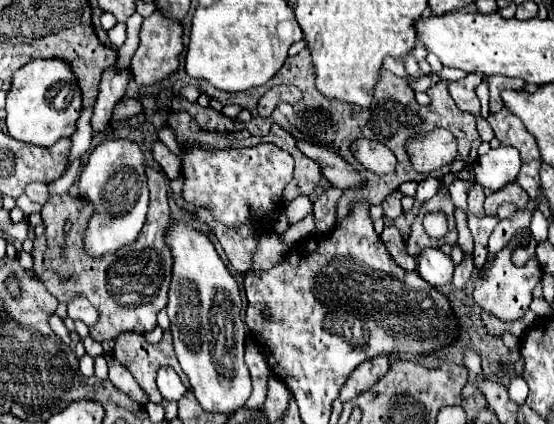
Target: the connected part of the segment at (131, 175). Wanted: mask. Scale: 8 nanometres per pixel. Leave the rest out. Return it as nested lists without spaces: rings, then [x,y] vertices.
[[[111,138],[101,142],[91,152],[89,162],[79,176],[79,192],[97,208],[83,236],[85,250],[89,252],[89,256],[97,258],[107,252],[115,252],[125,244],[131,244],[143,228],[149,204],[145,156],[141,148],[127,138]]]

